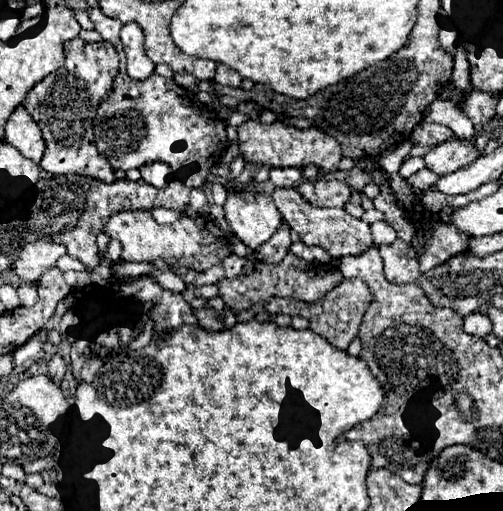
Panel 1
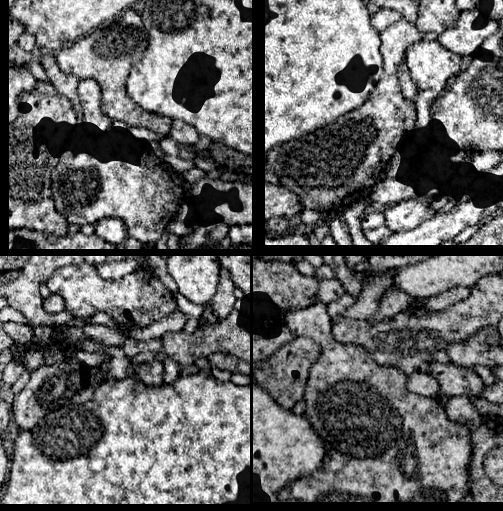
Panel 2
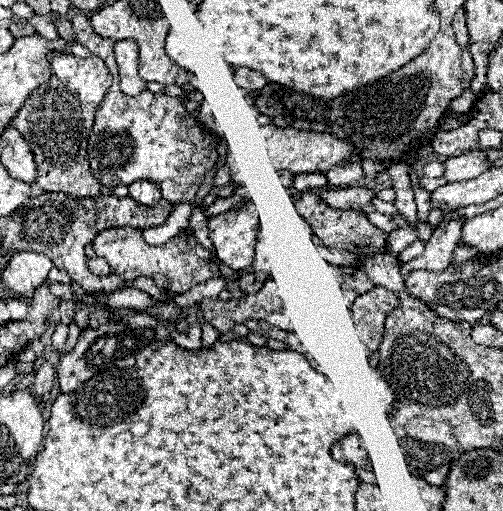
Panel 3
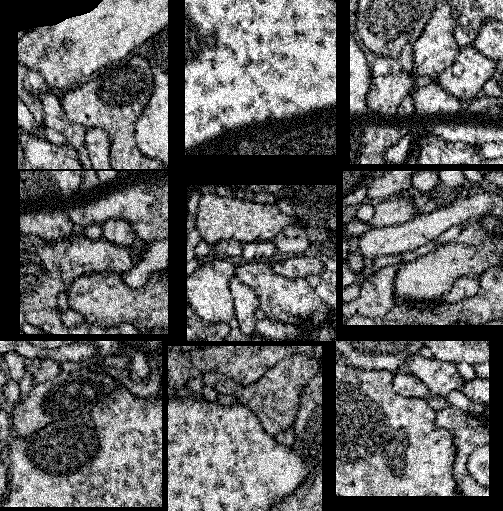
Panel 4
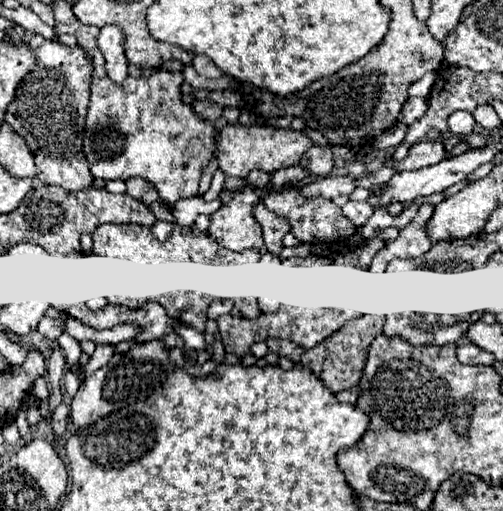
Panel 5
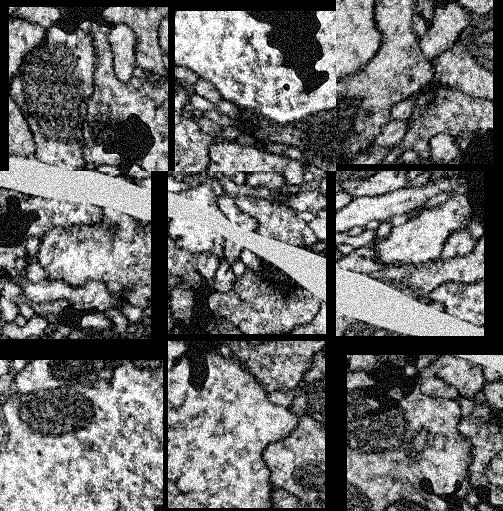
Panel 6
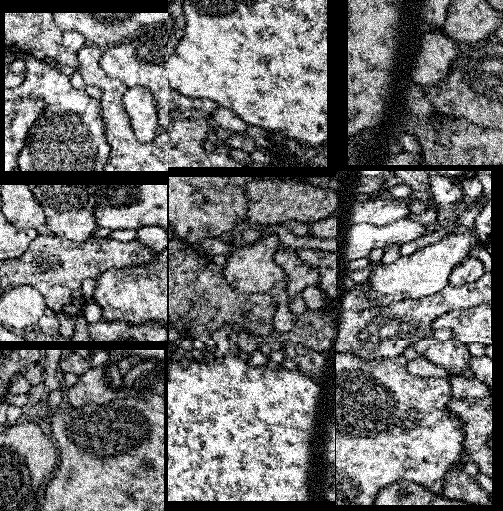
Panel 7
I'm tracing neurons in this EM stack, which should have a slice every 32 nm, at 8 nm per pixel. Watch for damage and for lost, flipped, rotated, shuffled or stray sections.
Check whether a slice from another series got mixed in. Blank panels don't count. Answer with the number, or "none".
none

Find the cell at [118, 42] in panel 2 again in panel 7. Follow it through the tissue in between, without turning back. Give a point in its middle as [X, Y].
[153, 62]

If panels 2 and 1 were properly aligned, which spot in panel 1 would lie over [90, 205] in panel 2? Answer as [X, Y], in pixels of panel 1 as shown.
[135, 150]

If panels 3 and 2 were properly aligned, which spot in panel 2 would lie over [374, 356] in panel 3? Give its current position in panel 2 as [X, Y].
[300, 407]

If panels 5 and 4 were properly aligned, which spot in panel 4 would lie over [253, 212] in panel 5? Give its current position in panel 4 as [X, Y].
[227, 279]

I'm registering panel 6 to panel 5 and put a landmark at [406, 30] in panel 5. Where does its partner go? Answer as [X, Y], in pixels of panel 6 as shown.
[400, 48]

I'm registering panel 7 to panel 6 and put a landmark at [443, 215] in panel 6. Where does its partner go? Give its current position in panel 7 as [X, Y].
[452, 248]

